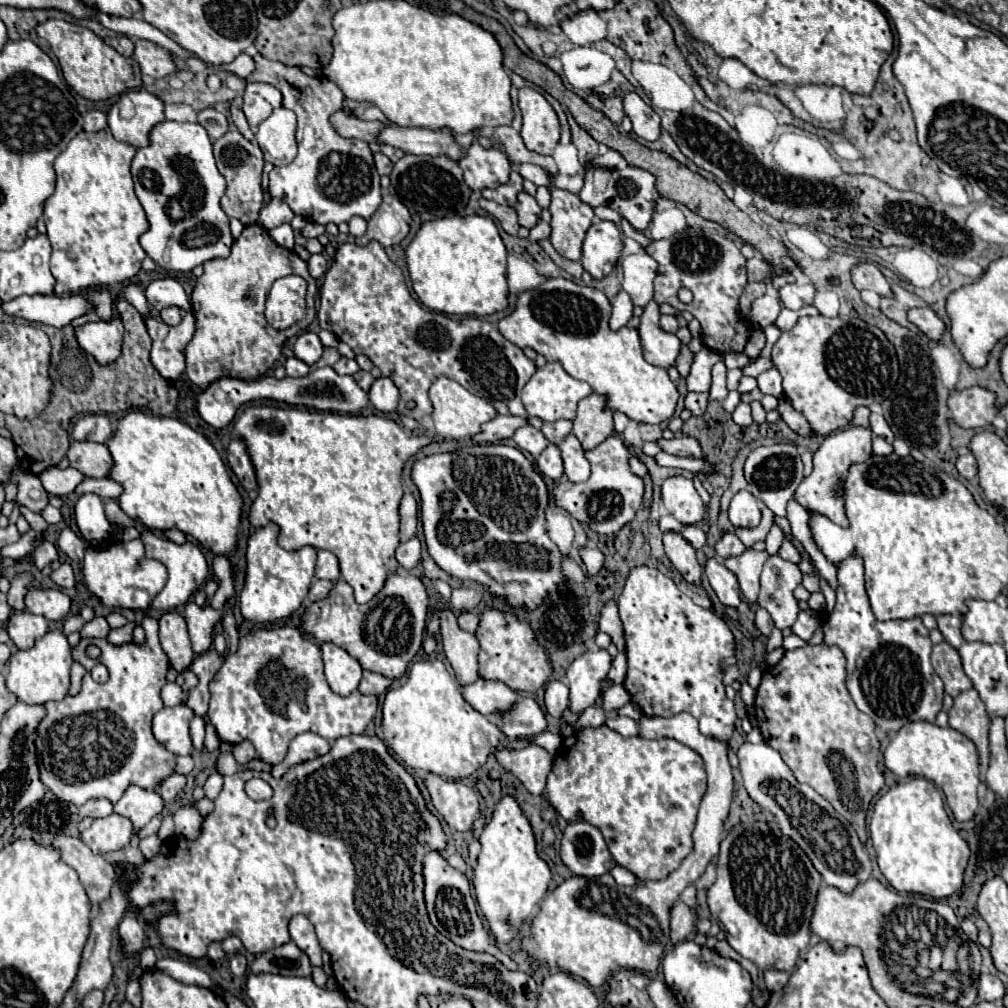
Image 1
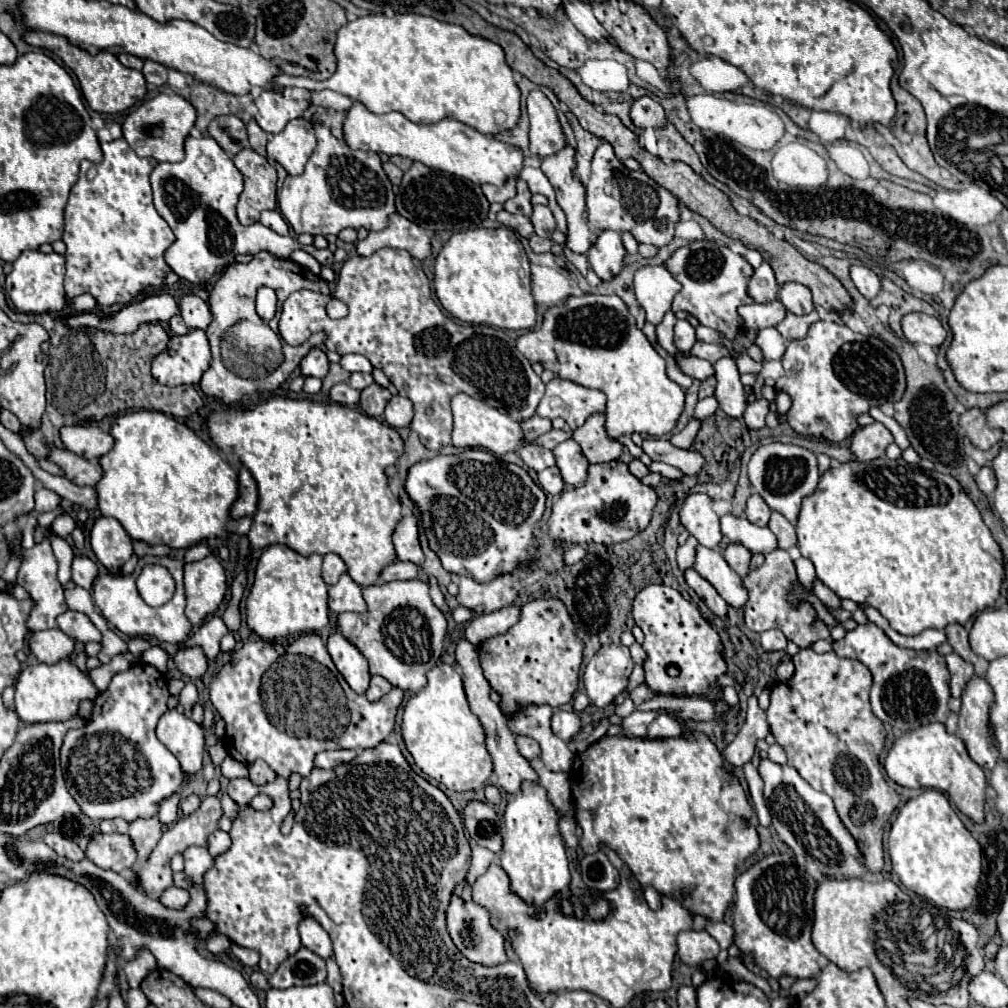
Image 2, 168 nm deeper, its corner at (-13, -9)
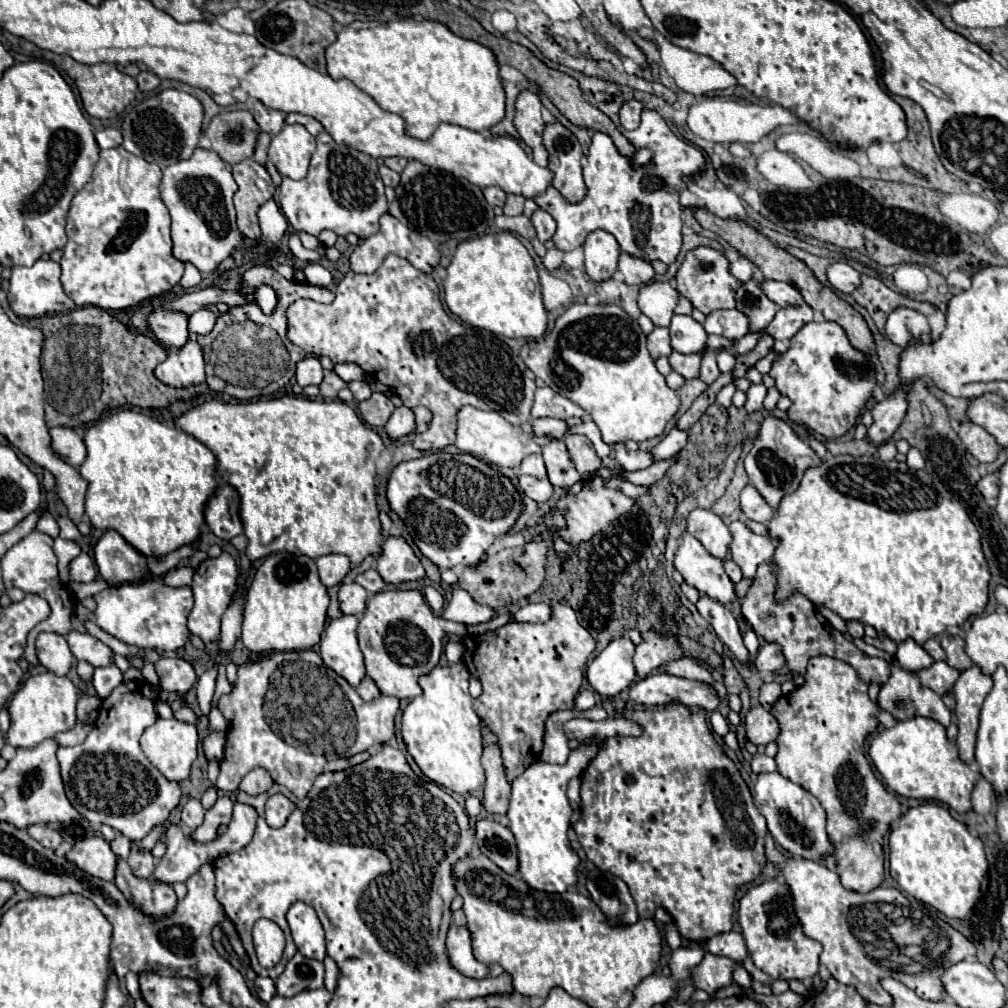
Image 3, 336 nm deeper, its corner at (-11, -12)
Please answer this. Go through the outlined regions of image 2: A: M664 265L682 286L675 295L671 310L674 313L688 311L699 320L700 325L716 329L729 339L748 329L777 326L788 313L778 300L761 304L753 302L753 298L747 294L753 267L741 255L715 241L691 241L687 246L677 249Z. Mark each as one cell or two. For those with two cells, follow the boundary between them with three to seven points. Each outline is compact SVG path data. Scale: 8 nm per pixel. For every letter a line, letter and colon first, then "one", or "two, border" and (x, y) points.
A: two, border (753, 302), (742, 304), (736, 310), (745, 330)

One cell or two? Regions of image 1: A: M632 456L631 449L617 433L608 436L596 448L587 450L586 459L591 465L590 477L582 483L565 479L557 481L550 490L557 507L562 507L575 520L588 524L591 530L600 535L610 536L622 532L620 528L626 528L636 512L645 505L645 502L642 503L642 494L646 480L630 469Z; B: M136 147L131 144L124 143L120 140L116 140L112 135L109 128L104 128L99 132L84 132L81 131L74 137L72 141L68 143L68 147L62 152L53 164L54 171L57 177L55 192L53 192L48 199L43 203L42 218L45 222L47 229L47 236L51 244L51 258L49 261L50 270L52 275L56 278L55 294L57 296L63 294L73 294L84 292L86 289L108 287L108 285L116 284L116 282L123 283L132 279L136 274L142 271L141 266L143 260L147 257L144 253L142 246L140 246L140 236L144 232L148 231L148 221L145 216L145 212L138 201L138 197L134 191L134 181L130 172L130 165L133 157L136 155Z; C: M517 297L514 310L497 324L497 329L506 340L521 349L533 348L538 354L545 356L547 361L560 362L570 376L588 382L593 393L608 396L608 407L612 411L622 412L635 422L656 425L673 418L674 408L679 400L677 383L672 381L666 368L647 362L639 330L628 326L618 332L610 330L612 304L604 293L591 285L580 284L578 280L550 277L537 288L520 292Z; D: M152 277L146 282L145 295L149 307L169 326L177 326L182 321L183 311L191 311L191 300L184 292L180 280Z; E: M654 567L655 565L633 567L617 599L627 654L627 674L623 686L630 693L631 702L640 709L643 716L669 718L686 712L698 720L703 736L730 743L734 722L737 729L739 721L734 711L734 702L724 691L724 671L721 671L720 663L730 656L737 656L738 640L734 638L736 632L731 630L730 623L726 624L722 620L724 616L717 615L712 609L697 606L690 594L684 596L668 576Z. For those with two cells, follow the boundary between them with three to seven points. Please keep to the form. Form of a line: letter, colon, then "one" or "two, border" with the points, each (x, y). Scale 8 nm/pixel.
A: one
B: one
C: one
D: two, border (182, 311), (177, 306), (169, 305), (156, 312)
E: one

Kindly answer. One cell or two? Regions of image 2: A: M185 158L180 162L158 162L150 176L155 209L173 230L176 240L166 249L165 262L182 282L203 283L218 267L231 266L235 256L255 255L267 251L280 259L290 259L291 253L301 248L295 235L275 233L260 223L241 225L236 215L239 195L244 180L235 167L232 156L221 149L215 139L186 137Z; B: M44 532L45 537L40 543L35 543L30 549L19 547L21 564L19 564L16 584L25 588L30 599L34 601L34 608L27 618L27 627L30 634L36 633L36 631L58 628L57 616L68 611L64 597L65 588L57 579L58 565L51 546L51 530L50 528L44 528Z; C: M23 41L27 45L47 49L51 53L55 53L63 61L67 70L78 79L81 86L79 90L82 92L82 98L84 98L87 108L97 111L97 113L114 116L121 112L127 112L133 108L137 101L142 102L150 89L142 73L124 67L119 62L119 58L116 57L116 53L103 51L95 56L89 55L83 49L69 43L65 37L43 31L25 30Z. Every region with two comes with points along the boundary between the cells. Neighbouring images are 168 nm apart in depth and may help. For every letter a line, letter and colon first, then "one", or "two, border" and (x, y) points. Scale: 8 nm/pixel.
A: one
B: one
C: one

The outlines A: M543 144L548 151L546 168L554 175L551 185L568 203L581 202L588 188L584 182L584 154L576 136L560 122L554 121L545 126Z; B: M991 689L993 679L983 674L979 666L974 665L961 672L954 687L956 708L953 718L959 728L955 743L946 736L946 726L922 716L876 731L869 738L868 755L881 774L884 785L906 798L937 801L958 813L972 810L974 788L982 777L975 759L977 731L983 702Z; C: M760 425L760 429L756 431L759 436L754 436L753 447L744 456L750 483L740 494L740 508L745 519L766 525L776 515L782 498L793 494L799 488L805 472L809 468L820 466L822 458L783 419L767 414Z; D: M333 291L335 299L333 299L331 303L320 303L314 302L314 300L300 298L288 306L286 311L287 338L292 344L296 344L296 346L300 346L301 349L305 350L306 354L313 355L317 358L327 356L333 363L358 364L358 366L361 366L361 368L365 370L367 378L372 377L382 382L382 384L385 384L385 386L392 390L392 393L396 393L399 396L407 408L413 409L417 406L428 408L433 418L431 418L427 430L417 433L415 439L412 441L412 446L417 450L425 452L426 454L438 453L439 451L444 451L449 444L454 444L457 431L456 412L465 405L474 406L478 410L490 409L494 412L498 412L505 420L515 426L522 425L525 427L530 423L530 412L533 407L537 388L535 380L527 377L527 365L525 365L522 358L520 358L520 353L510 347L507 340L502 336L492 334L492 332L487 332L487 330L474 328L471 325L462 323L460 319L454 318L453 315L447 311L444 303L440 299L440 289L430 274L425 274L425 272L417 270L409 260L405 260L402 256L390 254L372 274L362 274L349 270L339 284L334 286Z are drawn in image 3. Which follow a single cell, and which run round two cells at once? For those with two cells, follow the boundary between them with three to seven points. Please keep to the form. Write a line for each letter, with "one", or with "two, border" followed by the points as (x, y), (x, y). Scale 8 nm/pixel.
A: one
B: two, border (955, 742), (958, 757), (965, 763), (975, 766)
C: two, border (750, 482), (759, 495), (775, 511)
D: one

